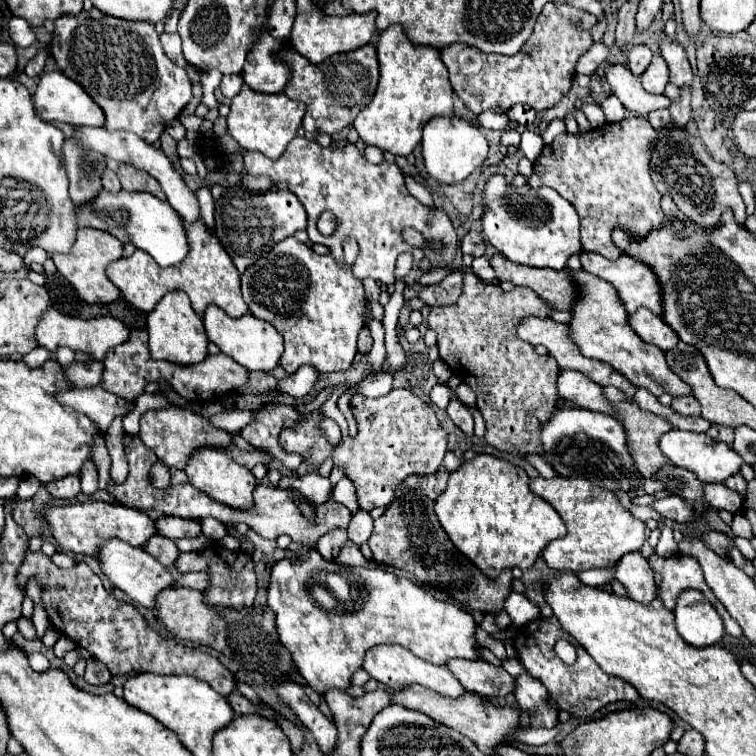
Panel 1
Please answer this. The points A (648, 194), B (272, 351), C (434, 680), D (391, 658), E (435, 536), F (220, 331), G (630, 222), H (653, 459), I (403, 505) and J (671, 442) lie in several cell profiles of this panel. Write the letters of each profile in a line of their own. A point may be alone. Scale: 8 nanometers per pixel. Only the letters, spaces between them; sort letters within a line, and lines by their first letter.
A G
B F
C D
E I
H
J

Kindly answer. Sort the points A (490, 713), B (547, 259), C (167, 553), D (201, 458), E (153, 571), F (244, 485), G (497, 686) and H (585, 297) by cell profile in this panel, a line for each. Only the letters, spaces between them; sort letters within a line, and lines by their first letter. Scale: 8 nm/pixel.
A
B
C
D F
E
G
H

